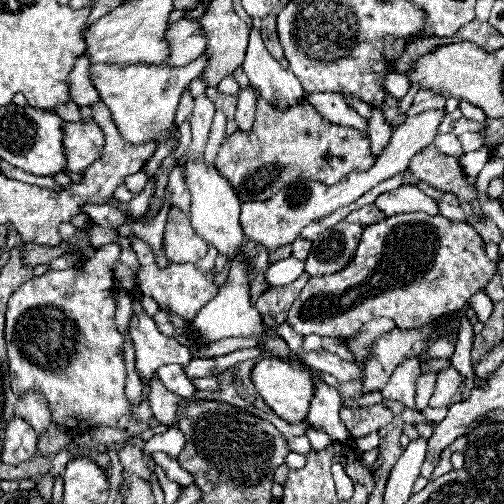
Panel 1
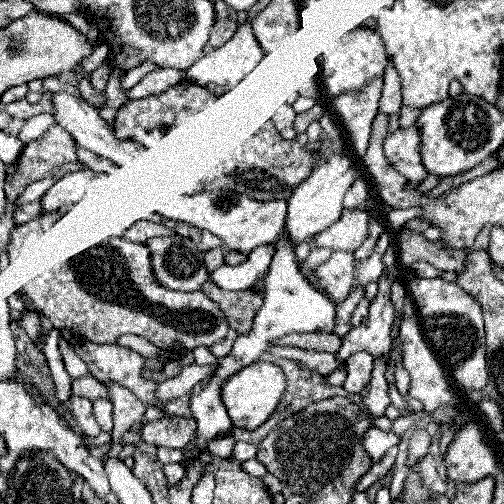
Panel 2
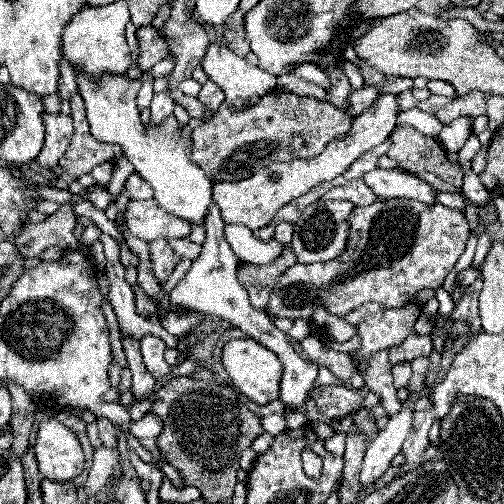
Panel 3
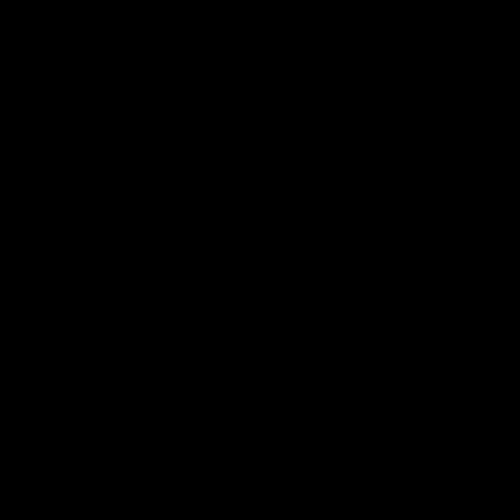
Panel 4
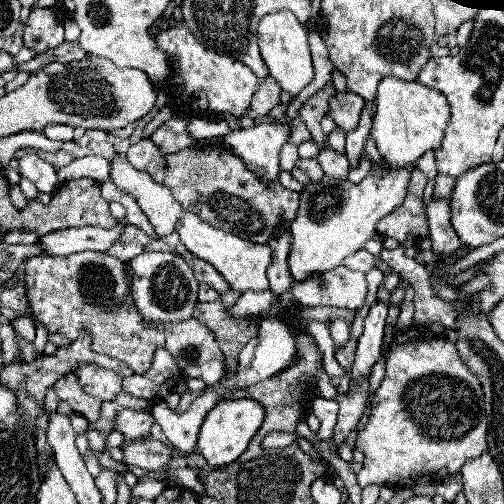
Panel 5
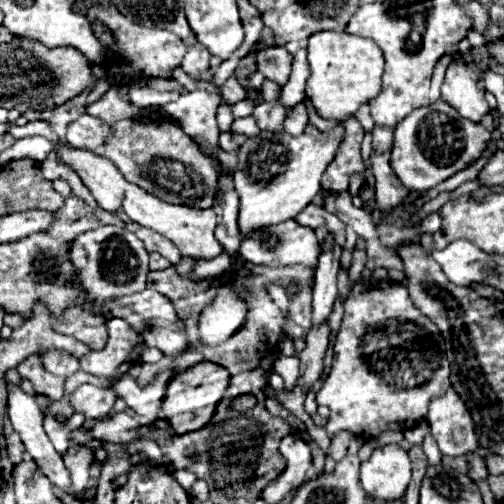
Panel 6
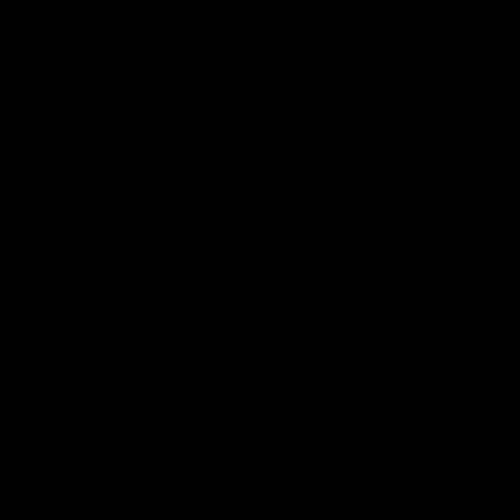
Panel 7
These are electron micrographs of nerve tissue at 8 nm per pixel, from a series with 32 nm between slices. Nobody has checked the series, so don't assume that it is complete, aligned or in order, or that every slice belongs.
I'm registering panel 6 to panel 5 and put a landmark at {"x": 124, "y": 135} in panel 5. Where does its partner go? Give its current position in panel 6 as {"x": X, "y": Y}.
{"x": 59, "y": 114}

